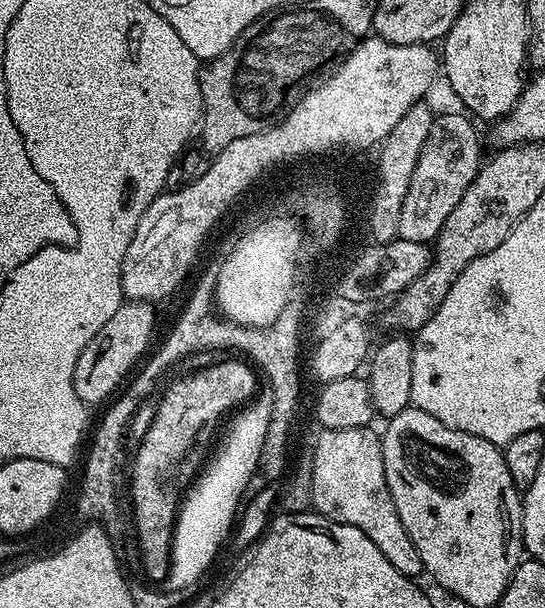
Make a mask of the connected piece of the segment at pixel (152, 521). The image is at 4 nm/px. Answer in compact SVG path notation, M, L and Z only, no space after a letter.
M248 360L217 361L206 369L197 369L186 377L177 377L165 389L141 442L133 457L133 470L127 473L127 497L133 500L133 525L137 528L137 549L141 552L141 569L153 581L161 581L170 576L173 529L182 498L198 478L203 462L210 456L211 446L222 428L223 422L234 411L246 406L258 394L258 374Z

